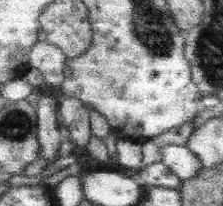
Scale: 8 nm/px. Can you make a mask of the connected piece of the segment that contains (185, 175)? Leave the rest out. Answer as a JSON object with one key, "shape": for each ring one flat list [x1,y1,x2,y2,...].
{"shape":[[165,145,163,148,163,164,173,170,182,180,194,178,203,163,186,145]]}

